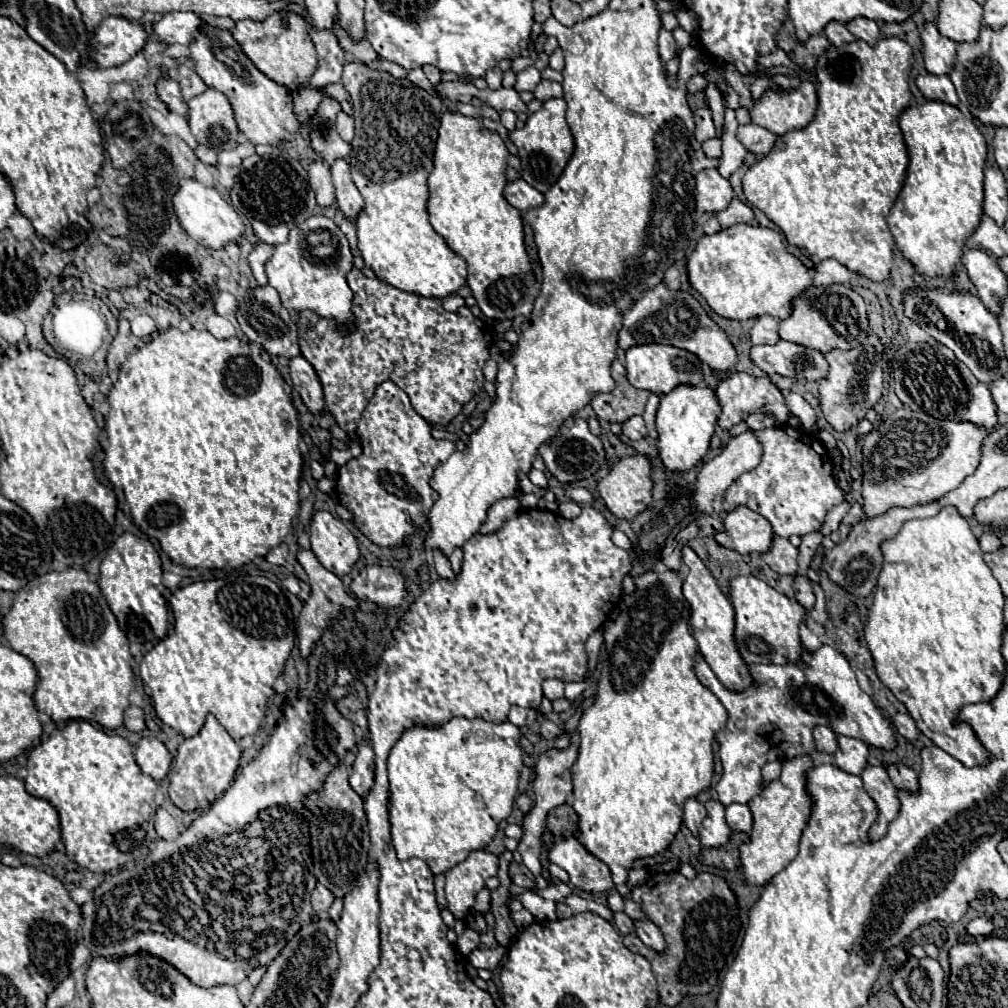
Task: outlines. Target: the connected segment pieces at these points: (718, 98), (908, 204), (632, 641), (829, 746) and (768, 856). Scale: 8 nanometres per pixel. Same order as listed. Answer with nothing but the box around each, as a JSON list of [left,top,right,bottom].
[[704,85,724,135],[888,101,986,277],[572,571,728,897],[814,725,838,755],[740,757,810,885]]

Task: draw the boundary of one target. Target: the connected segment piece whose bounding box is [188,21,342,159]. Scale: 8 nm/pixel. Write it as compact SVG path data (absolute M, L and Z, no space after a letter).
M204 21L200 27L200 33L190 43L190 55L188 59L194 63L194 71L200 75L200 79L214 87L216 91L224 93L234 109L238 129L254 143L268 143L280 147L284 153L296 159L314 159L316 153L308 147L308 133L314 127L320 127L320 123L334 123L336 113L342 111L340 103L328 95L318 105L318 113L308 123L298 123L292 113L292 95L286 87L276 85L266 75L262 75L254 63L244 55L240 45L234 41L230 31L218 29L212 23Z

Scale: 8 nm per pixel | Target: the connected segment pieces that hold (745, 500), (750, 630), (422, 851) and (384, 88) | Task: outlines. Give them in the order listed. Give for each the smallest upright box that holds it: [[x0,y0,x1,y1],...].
[[724,427,844,537],[730,575,806,663],[388,717,522,875],[342,61,466,299]]

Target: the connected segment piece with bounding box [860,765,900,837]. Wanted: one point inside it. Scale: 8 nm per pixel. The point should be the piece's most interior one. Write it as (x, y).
(876, 781)

